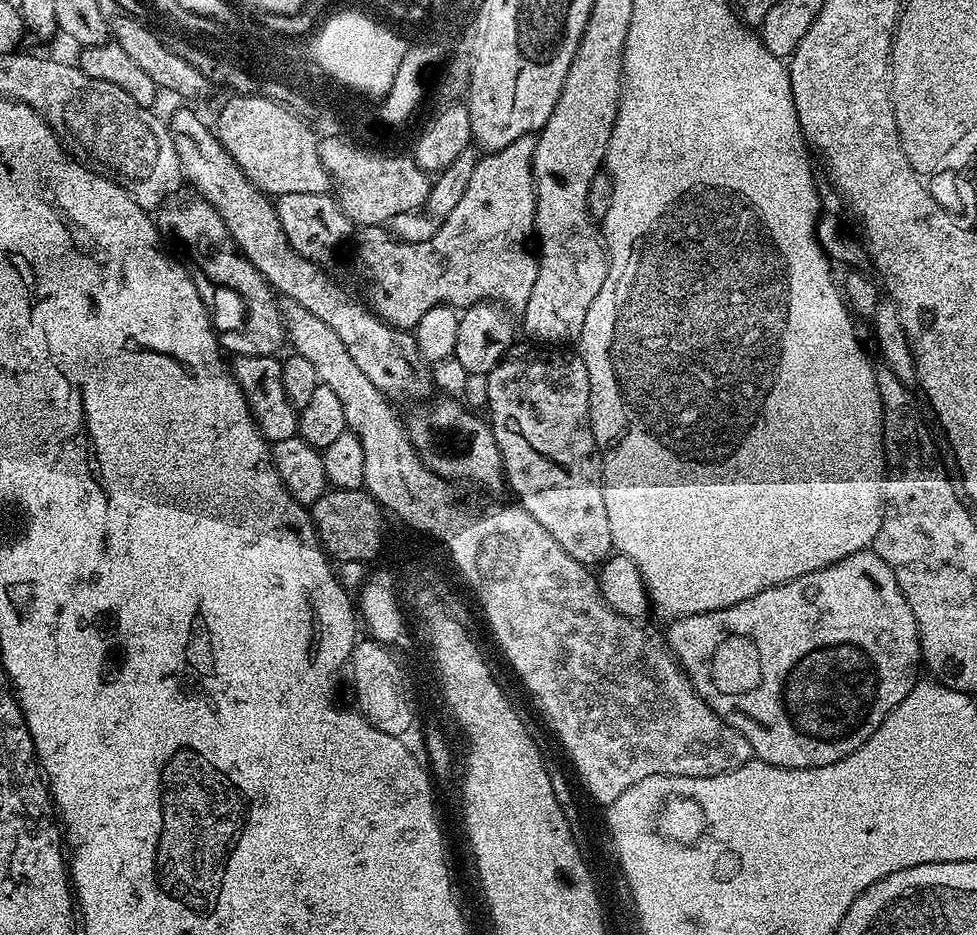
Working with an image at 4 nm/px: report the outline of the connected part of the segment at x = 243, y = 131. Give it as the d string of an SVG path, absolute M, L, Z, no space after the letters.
M268 94L229 95L230 98L220 108L216 116L214 131L222 146L242 166L246 178L254 182L269 197L279 198L282 194L325 194L333 187L332 175L322 166L320 157L320 140L312 133L313 125L292 113L286 105L281 104Z

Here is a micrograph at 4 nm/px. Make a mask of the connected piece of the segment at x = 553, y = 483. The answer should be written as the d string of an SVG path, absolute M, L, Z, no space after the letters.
M520 342L513 343L512 347L509 348L508 353L498 362L498 366L494 366L494 370L489 372L486 377L486 383L488 383L488 412L486 411L487 419L490 421L490 427L494 438L498 442L498 450L502 454L502 462L504 463L504 478L507 487L512 487L512 492L515 499L518 501L520 507L525 508L531 516L538 521L544 529L554 537L554 542L558 542L558 546L562 546L562 550L566 550L566 554L570 554L570 558L574 558L574 562L582 562L589 566L599 566L608 559L609 556L613 555L614 545L612 542L612 535L610 534L610 518L606 518L606 498L604 497L604 470L602 467L602 457L600 455L599 448L596 447L596 439L592 433L592 423L590 422L590 374L586 370L586 362L581 358L579 351L572 350L572 352L564 352L568 350L561 350L556 346L537 346L532 342L524 342L528 344L520 344Z

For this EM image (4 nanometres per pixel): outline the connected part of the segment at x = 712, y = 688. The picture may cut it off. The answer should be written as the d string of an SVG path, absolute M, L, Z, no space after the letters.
M875 550L855 552L822 570L814 570L810 574L802 574L802 578L794 578L785 584L776 584L773 588L754 594L754 598L746 598L734 606L724 608L721 612L703 612L693 616L681 616L673 619L666 631L666 643L672 650L681 669L690 678L694 690L734 730L746 738L752 747L755 759L764 760L779 768L817 768L830 766L842 758L846 758L858 746L862 746L882 726L882 722L910 694L910 690L918 682L916 671L922 668L920 659L920 635L914 622L914 614L902 594L898 590L898 582L894 578L892 568Z

